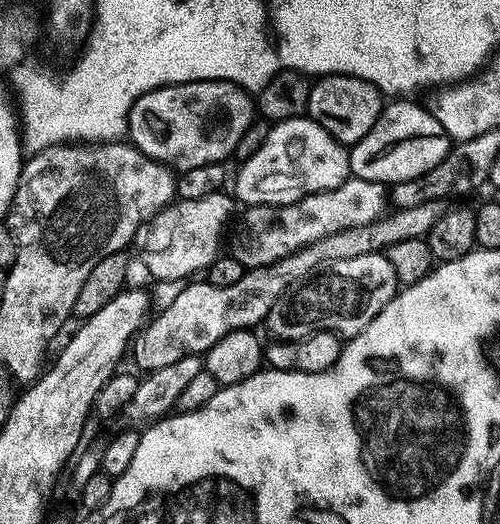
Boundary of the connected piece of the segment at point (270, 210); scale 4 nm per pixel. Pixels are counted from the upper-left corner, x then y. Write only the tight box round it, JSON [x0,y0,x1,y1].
[229,176,387,269]

